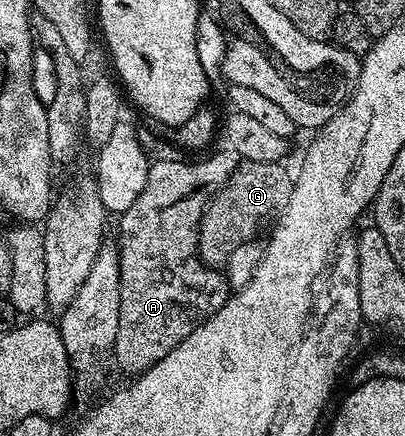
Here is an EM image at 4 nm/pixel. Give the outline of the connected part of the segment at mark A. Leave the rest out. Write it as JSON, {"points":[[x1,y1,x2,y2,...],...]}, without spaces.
{"points":[[225,145,222,148,222,151,214,150,212,153,209,153,214,153,214,155,206,154,204,157,194,158,197,159,194,163,190,163,190,161,185,159,181,161,150,162,149,172,147,173,147,185,143,185,139,197,135,197,135,205,131,205,131,209,120,212,119,219,121,219,121,224,117,227,117,240,115,240,117,256,119,257,119,333,117,334,117,343,113,346,112,354,115,356,115,359,117,355,118,369,123,374,129,375,125,377,142,375,151,365,163,361,163,357,167,357,167,353,171,353,171,349,175,349,175,345,182,343,204,319,211,318,215,312,223,309,223,305,229,299,231,288,224,274,220,270,202,263,201,257,197,253,197,227,201,223,205,206,208,205,211,196,229,180,231,173,235,173,238,163,242,162,240,153,233,147]]}

